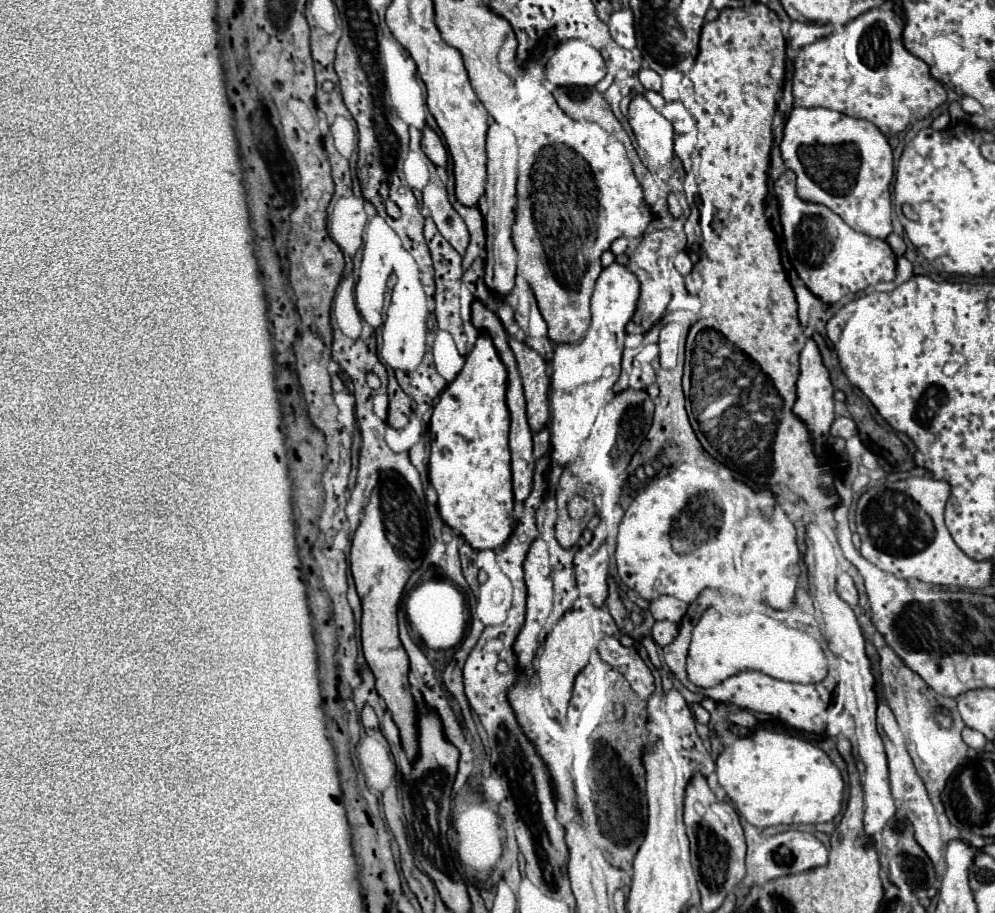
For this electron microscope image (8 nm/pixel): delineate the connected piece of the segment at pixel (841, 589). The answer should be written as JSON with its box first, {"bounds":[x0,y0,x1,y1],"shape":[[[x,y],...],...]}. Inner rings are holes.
{"bounds":[837,572,859,606],"shape":[[[843,572],[843,574],[837,576],[837,592],[839,592],[839,596],[841,596],[849,606],[855,606],[857,600],[859,600],[859,592],[857,592],[857,588],[855,588],[855,582],[853,582],[853,578],[851,578],[847,572]]]}

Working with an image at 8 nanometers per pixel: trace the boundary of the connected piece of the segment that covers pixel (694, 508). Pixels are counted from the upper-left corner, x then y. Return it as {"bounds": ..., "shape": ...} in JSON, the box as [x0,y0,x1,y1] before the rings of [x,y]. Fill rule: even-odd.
{"bounds":[617,464,799,610],"shape":[[[679,464],[667,476],[651,480],[629,504],[617,536],[619,578],[649,602],[661,594],[693,602],[709,586],[729,590],[733,596],[763,600],[779,610],[791,608],[799,576],[799,548],[794,524],[781,506],[775,506],[779,502],[767,488],[755,490],[735,478],[725,484],[713,470]]]}

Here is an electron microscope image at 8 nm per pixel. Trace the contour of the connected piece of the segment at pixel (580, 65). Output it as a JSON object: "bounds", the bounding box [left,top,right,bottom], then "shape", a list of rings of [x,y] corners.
{"bounds":[545,38,607,88],"shape":[[[571,38],[553,48],[545,70],[554,86],[593,88],[607,74],[607,64],[597,48],[581,38]]]}

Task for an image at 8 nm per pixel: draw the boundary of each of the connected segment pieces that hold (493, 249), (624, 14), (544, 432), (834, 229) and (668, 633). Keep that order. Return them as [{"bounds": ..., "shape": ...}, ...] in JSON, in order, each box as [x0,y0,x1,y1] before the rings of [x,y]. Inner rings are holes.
[{"bounds":[481,122,517,294],"shape":[[[491,122],[487,130],[487,190],[481,204],[485,214],[485,232],[487,232],[487,262],[485,262],[485,284],[493,290],[505,294],[511,290],[517,276],[517,252],[511,244],[511,224],[513,224],[513,206],[515,206],[515,184],[517,184],[517,140],[515,134]]]},{"bounds":[609,10,635,50],"shape":[[[619,10],[619,12],[613,12],[611,18],[609,18],[609,34],[611,38],[627,48],[627,50],[633,50],[635,48],[635,30],[633,30],[633,16],[631,16],[631,10]]]},{"bounds":[533,426,549,458],"shape":[[[543,426],[533,434],[533,456],[541,458],[549,450],[549,430]]]},{"bounds":[775,170,897,304],"shape":[[[785,170],[775,180],[775,194],[785,254],[805,288],[823,304],[837,304],[847,294],[863,292],[877,282],[895,280],[897,258],[891,246],[885,240],[849,228],[835,212],[821,204],[801,202],[795,196],[795,174],[791,170]]]},{"bounds":[651,620,677,646],"shape":[[[657,620],[653,630],[651,630],[651,636],[659,646],[671,644],[677,636],[677,624],[671,622],[671,620]]]}]

